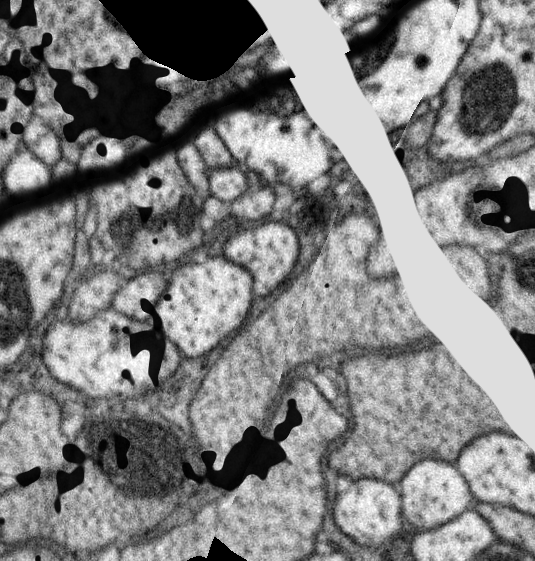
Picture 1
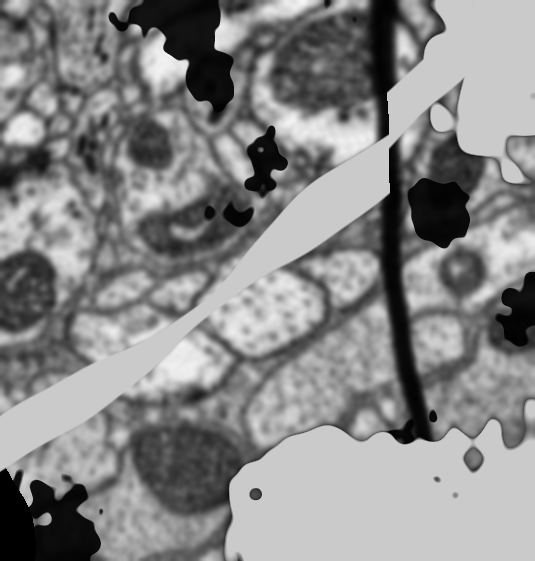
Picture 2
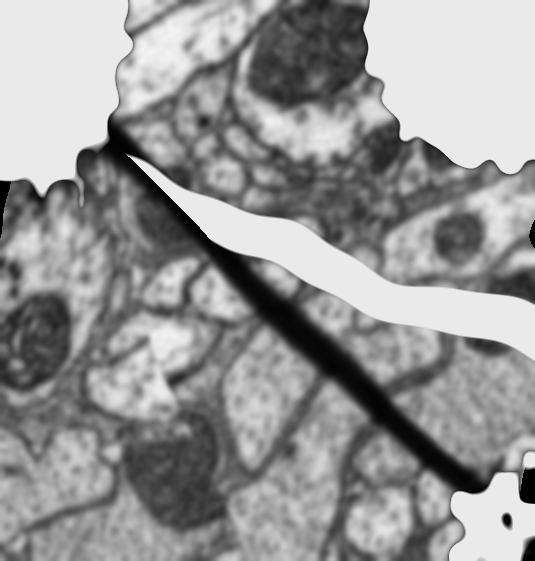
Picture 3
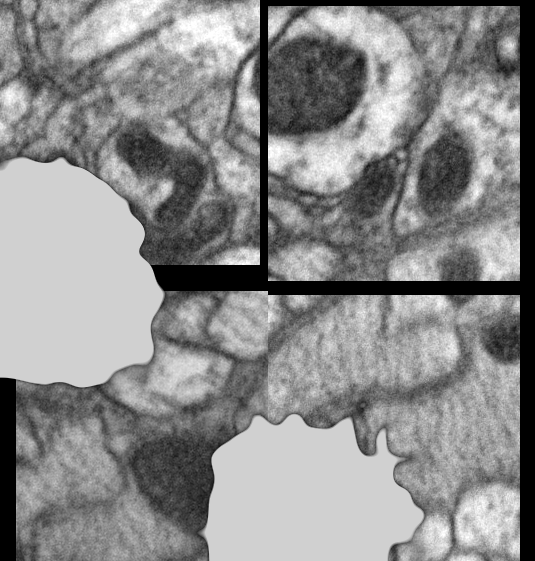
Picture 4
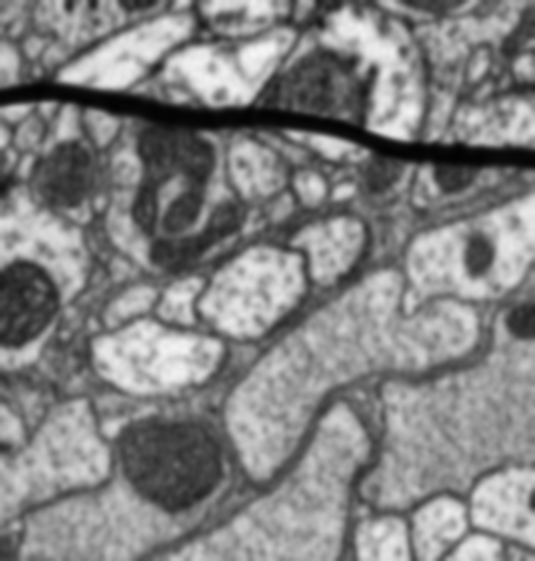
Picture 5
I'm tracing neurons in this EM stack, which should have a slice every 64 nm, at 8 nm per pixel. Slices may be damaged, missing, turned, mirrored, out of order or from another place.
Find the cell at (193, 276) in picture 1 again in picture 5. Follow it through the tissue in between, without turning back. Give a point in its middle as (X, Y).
(249, 296)

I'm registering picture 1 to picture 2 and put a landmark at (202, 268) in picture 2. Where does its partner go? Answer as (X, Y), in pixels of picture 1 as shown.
(161, 278)

